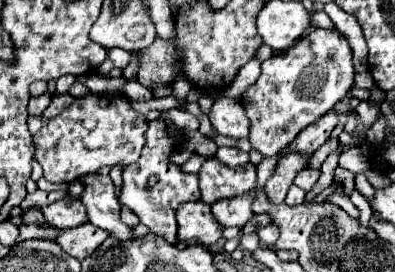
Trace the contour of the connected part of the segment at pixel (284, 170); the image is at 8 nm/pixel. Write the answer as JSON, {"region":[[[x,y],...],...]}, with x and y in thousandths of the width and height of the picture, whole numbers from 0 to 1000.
{"region":[[[724,566],[724,574],[709,581],[694,647],[668,684],[673,721],[689,750],[714,750],[719,743],[724,706],[739,684],[754,625],[775,618],[775,588],[780,588],[780,574],[765,574],[765,566]]]}

